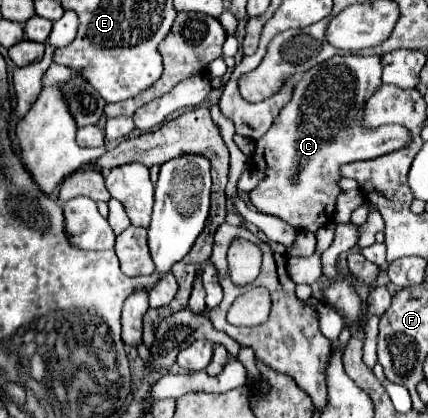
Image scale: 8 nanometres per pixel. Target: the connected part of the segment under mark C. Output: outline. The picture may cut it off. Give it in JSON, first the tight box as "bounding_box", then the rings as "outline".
{"bounding_box":[250,55,412,233],"outline":[[[346,55],[346,57],[332,57],[312,67],[294,83],[290,101],[282,107],[272,127],[256,141],[254,155],[250,157],[252,165],[268,175],[254,191],[250,191],[250,201],[262,213],[276,215],[286,223],[290,223],[294,229],[314,233],[322,225],[330,223],[334,217],[334,205],[340,193],[340,187],[336,183],[340,179],[340,165],[350,161],[376,159],[410,145],[412,135],[402,125],[388,125],[370,131],[362,127],[364,101],[374,93],[374,87],[382,83],[380,77],[382,77],[382,65],[378,55],[368,55],[368,57]]]}

